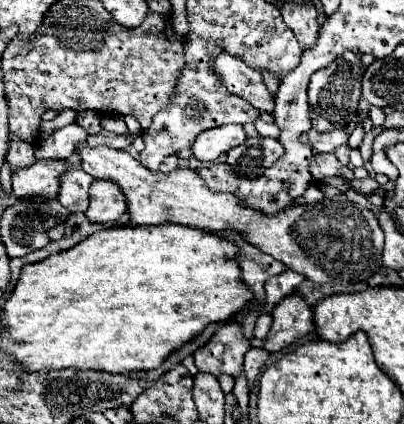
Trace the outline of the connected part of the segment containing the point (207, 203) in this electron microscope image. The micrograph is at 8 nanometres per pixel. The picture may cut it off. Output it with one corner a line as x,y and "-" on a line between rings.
87,141
79,143
75,153
81,159
81,169
93,179
109,179
121,187
127,197
131,225
179,223
205,231
237,231
251,245
315,283
359,283
383,267
383,229
375,213
357,203
323,199
267,215
251,209
235,195
211,191
193,169
175,169
167,175
151,173
129,151
115,151
105,145
91,147

